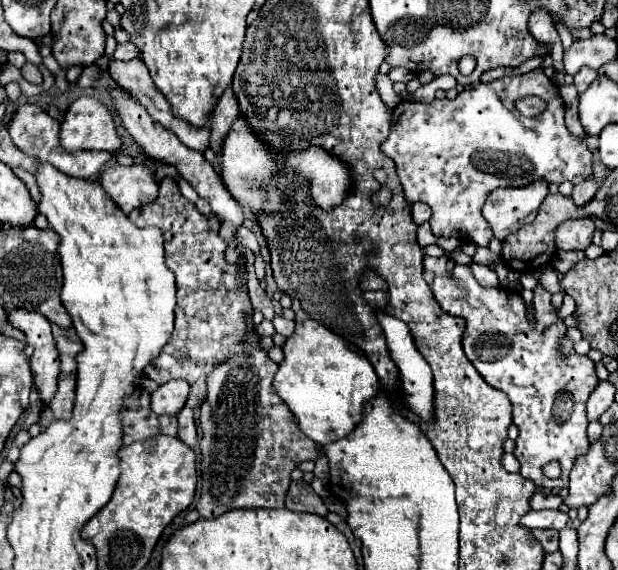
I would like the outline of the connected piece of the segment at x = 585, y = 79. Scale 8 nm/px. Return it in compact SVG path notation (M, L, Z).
M580 69L578 71L578 75L574 77L574 87L578 89L578 93L582 93L584 89L588 89L588 85L594 81L598 77L598 71L584 71L584 69Z

